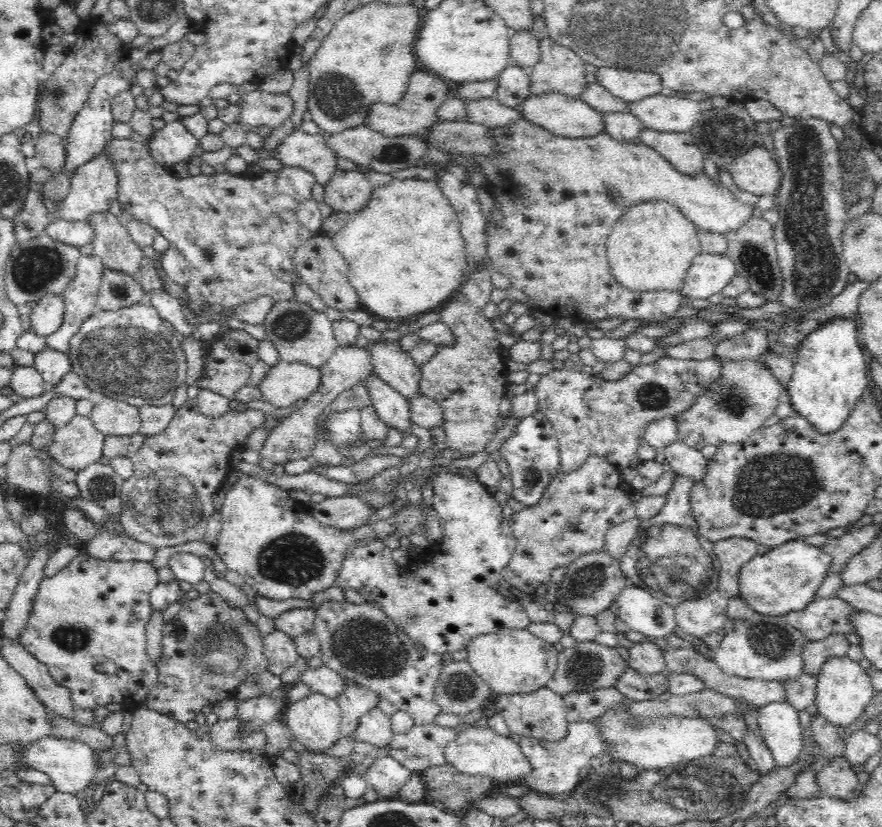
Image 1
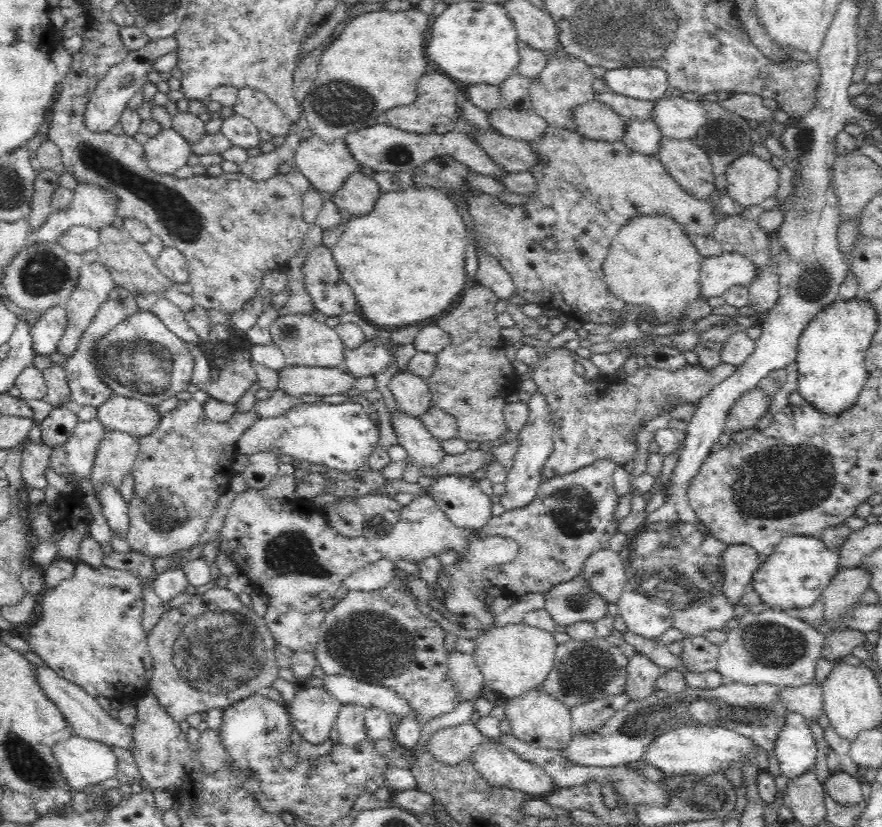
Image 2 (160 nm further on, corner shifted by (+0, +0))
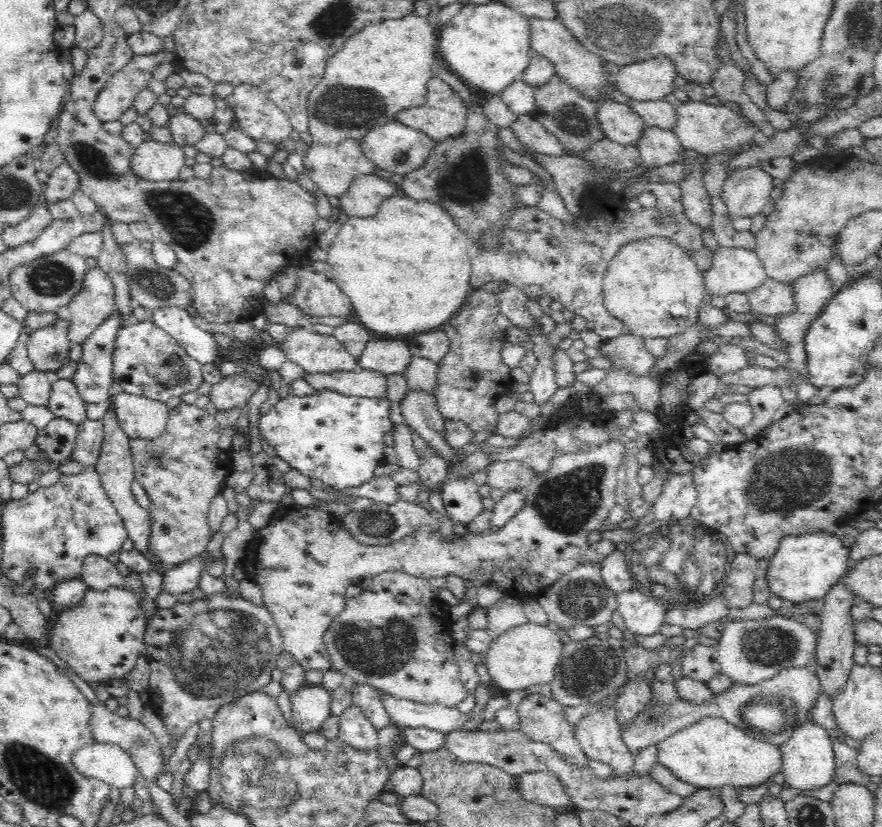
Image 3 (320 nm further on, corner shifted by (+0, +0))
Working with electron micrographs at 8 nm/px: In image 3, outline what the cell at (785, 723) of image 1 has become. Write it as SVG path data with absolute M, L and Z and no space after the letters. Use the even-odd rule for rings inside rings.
M808 720L796 727L792 736L778 747L782 751L782 768L780 770L783 772L788 786L809 791L823 788L833 781L836 765L832 738L823 726Z

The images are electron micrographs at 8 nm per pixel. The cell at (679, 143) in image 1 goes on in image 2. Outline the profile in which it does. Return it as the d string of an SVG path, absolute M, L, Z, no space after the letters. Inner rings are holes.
M662 136L657 157L673 179L690 195L706 200L715 192L715 176L708 153L693 139L672 140Z

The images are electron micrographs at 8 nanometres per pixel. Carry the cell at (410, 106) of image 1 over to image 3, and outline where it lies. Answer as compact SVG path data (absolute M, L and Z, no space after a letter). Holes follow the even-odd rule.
M434 75L426 84L426 100L424 104L400 112L397 121L410 128L425 132L436 141L443 141L448 137L464 132L467 125L468 112L466 103L464 103L461 96L452 90L444 80Z

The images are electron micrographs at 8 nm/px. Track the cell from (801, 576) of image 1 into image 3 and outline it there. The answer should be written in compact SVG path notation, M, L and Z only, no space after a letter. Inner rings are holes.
M826 531L784 537L776 554L770 559L769 568L766 572L768 587L770 587L772 595L780 597L787 604L824 600L832 586L841 582L841 578L846 576L849 571L852 565L849 554L850 549L844 545L844 541L840 537Z

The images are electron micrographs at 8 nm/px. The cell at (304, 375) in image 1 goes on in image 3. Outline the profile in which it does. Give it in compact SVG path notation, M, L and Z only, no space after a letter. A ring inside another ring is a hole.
M376 370L339 371L329 374L306 374L305 380L316 391L334 390L345 396L378 399L387 396L386 374Z

